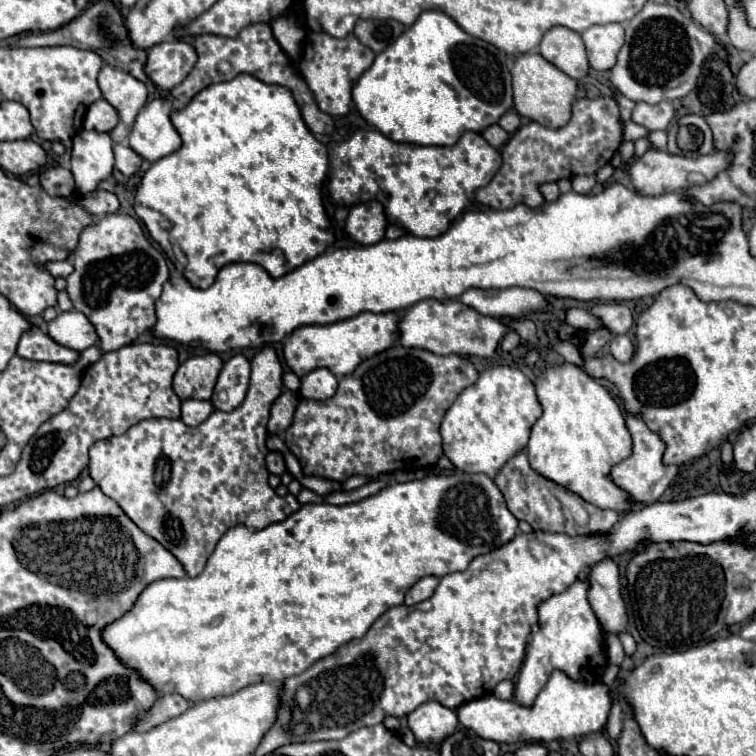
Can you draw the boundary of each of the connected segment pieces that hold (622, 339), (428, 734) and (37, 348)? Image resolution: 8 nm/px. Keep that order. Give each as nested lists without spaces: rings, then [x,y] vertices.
[[[616,335],[610,341],[610,353],[620,363],[628,363],[632,359],[632,355],[634,355],[634,345],[632,345],[630,337],[628,335]]]
[[[428,701],[408,715],[408,725],[420,743],[438,745],[458,729],[458,717],[438,701]]]
[[[38,327],[28,329],[20,337],[18,355],[32,361],[52,361],[52,363],[74,363],[78,359],[78,351],[58,345]]]

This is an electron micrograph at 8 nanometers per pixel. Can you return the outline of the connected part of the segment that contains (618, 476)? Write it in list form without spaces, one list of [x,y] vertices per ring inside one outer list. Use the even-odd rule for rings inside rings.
[[[626,415],[626,425],[632,433],[632,441],[634,441],[634,449],[632,449],[632,455],[628,459],[624,459],[622,463],[614,465],[612,469],[612,481],[630,493],[630,497],[636,501],[636,503],[644,503],[644,505],[650,505],[650,503],[656,503],[664,491],[676,481],[678,473],[684,469],[682,465],[664,465],[662,457],[664,457],[664,441],[660,441],[660,435],[654,433],[652,429],[648,429],[648,425],[644,423],[642,417],[636,417],[636,415]]]

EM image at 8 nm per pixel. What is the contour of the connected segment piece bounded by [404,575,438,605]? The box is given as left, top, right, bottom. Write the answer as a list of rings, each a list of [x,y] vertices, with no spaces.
[[[428,575],[428,577],[422,577],[416,585],[410,587],[410,591],[406,593],[406,603],[404,605],[416,605],[420,601],[426,601],[428,597],[432,597],[434,589],[438,585],[438,579]]]

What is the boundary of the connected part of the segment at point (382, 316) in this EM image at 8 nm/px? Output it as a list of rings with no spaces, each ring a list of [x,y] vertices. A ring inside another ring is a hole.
[[[360,313],[352,319],[338,321],[332,325],[304,325],[298,327],[288,341],[284,343],[284,359],[288,367],[298,375],[306,375],[312,369],[326,367],[336,377],[344,377],[354,373],[354,369],[360,365],[360,361],[374,357],[376,353],[382,353],[384,349],[390,349],[396,343],[396,317],[400,313]]]

